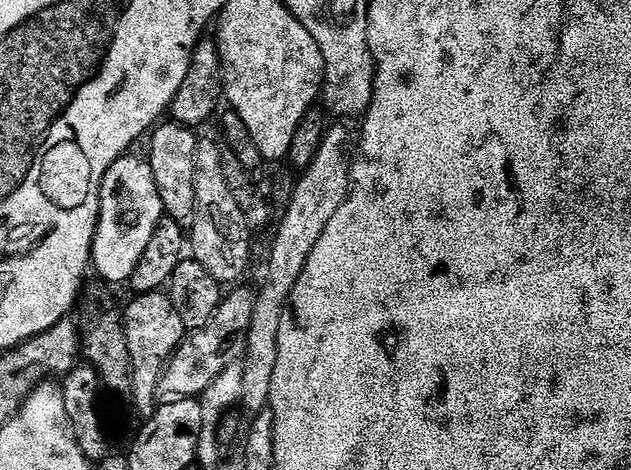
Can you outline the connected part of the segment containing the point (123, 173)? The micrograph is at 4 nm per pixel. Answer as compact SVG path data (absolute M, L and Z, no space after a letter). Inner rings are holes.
M133 154L121 156L114 166L106 170L103 182L100 183L100 217L96 223L96 237L92 243L92 259L94 272L101 281L109 285L131 281L134 266L138 266L138 258L142 258L142 250L150 242L150 234L154 234L154 226L165 216L162 198L158 194L158 186L154 182L154 174L150 170L147 159L140 160Z

